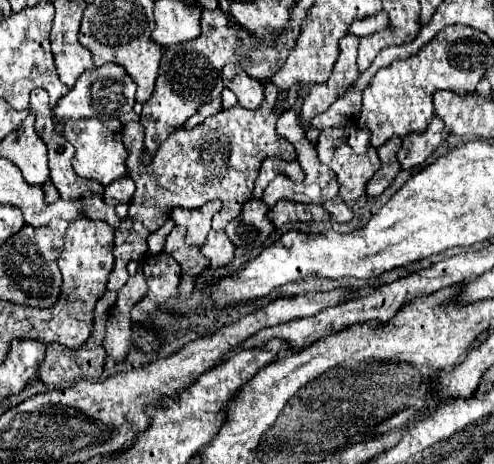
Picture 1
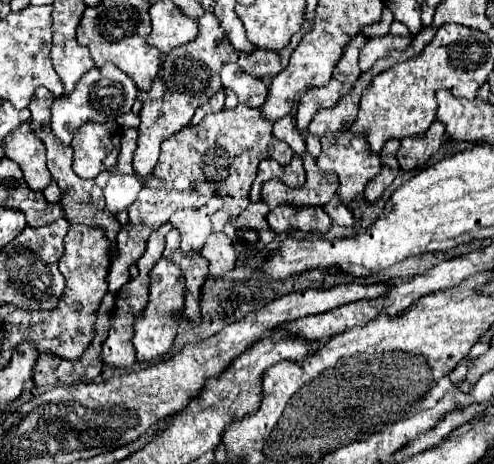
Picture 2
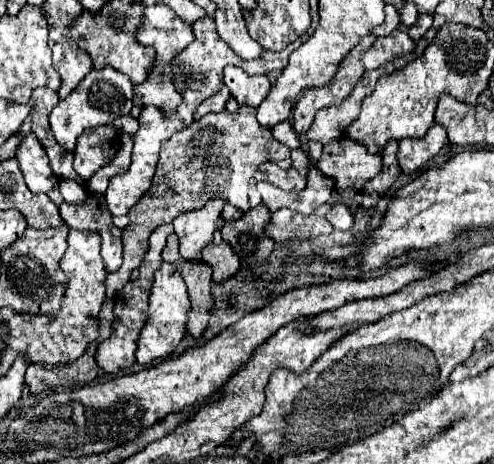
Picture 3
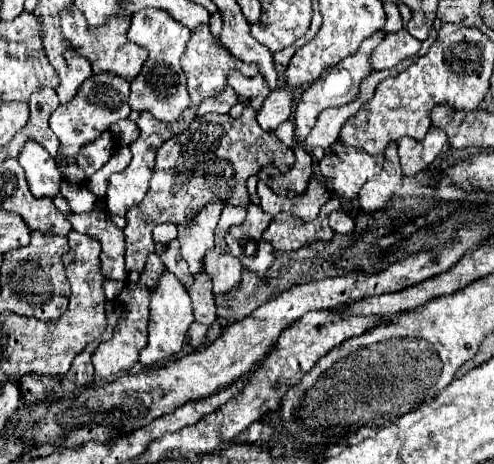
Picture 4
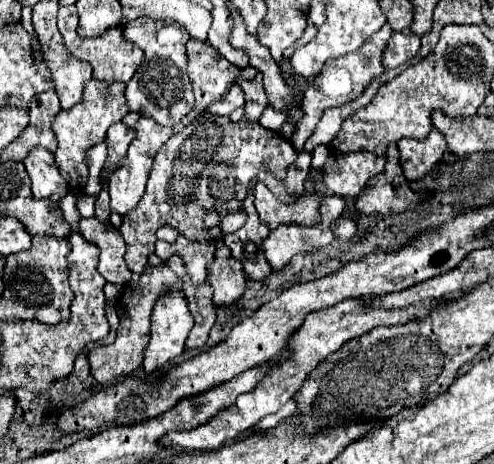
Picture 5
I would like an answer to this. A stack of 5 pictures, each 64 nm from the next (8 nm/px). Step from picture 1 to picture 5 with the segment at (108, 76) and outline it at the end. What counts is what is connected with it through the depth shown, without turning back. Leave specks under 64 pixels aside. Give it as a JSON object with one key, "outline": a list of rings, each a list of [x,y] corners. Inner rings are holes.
{"outline":[[[88,80],[84,84],[84,94],[82,94],[82,102],[72,106],[70,110],[62,110],[56,114],[54,122],[52,122],[52,130],[58,138],[58,150],[54,152],[56,156],[56,164],[60,174],[64,176],[64,180],[68,182],[68,186],[74,192],[84,190],[86,186],[86,178],[88,178],[88,166],[84,164],[84,154],[88,148],[92,148],[94,144],[102,142],[106,136],[106,130],[120,122],[130,110],[126,106],[124,100],[124,82],[102,82],[102,80]]]}

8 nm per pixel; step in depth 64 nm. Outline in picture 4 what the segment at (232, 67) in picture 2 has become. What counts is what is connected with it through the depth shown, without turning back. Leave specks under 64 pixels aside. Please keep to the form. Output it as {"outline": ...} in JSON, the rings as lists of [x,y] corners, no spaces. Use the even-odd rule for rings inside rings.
{"outline":[[[230,70],[228,72],[228,84],[234,88],[234,92],[238,94],[238,102],[242,106],[250,106],[254,110],[260,110],[262,102],[266,100],[266,96],[270,94],[270,88],[266,84],[266,80],[256,74],[252,78],[244,76],[238,70]]]}

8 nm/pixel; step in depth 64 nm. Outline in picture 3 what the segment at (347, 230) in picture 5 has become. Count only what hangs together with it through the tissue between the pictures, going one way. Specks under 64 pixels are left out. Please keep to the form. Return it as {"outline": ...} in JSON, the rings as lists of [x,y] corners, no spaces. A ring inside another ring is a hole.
{"outline":[[[336,204],[336,206],[332,206],[326,218],[328,218],[330,224],[332,224],[334,228],[338,228],[338,230],[348,230],[348,228],[352,228],[352,224],[354,224],[352,212],[350,212],[344,204]]]}

